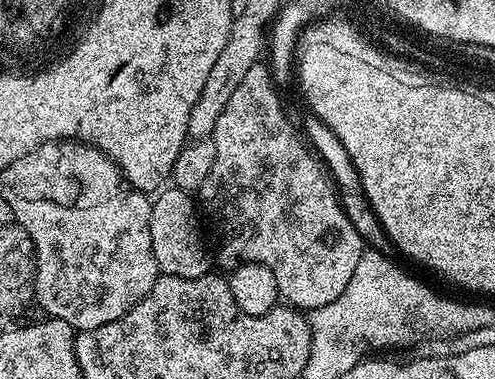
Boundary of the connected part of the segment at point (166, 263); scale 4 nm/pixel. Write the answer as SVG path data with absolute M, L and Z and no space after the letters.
M174 186L168 190L162 190L156 196L158 199L154 198L151 203L151 249L155 253L158 272L175 277L203 277L210 274L211 251L205 248L205 239L201 236L201 223L197 220L198 204L190 192Z

